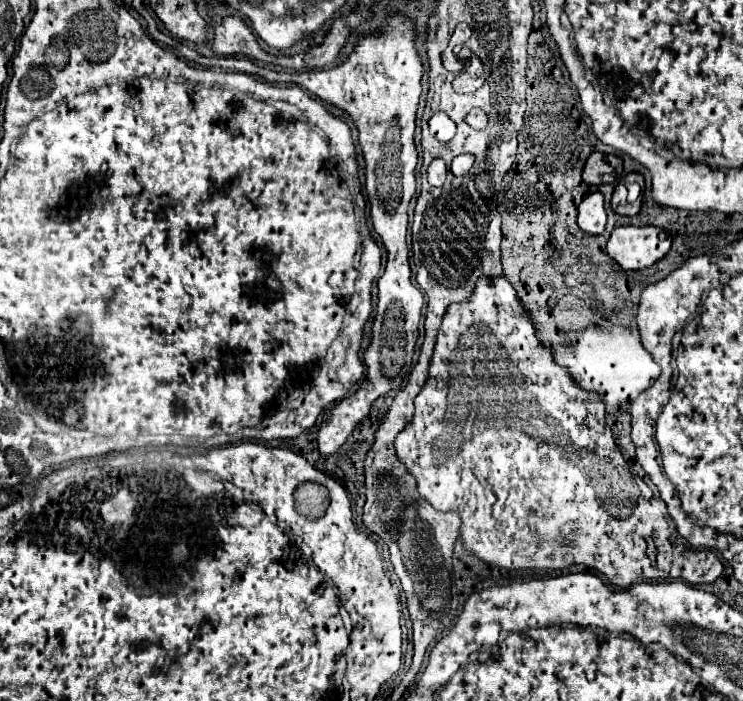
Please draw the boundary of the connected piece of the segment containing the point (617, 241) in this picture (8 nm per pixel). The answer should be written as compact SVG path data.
M616 227L608 241L608 255L626 271L646 269L670 251L672 239L660 227Z

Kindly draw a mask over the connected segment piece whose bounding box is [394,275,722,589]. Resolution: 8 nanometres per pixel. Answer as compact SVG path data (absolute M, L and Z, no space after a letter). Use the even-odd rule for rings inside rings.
M498 275L496 279L492 279L492 277L482 277L480 281L476 281L476 285L474 285L474 289L472 289L472 295L470 295L470 299L468 299L466 303L464 303L464 301L462 301L462 303L452 303L452 305L448 307L448 311L446 311L446 315L444 315L444 321L442 321L442 325L440 325L438 339L436 339L436 347L434 347L434 355L432 355L432 361L430 361L430 367L428 367L428 381L426 381L424 387L422 387L422 395L418 395L418 399L414 399L414 405L416 405L416 411L414 411L412 421L410 421L398 435L396 435L396 441L394 441L396 457L398 457L398 461L404 463L406 469L416 477L418 493L420 493L420 495L422 495L422 497L424 497L436 511L442 511L442 513L446 513L446 511L458 511L458 515L460 515L460 519L462 519L462 525L460 525L460 537L462 537L464 549L466 549L468 553L476 555L480 561L490 563L490 565L500 567L500 569L566 569L566 567L570 567L570 565L586 565L588 569L598 569L600 573L606 575L606 579L608 579L612 585L622 587L622 589L630 587L632 583L636 583L636 581L640 581L640 579L676 579L676 577L678 577L678 579L684 579L684 581L688 581L688 583L692 583L692 585L700 585L700 583L712 583L712 581L716 581L716 579L722 575L722 563L718 561L718 557L716 557L714 551L687 549L683 544L671 545L672 543L669 539L661 537L660 525L668 525L668 519L666 519L666 515L664 515L660 503L654 501L652 489L650 489L648 485L640 485L640 481L630 473L630 467L628 467L626 459L622 457L618 445L614 443L612 429L610 429L608 423L606 423L606 409L604 409L604 403L602 403L600 395L594 393L594 391L586 391L586 389L582 389L582 387L580 387L580 385L578 385L578 383L576 383L576 381L574 381L574 379L572 379L572 377L570 377L570 375L568 375L568 373L554 361L552 351L550 351L550 349L538 339L538 335L536 335L536 327L534 327L534 323L532 323L532 315L530 315L530 311L526 311L526 307L524 307L522 301L518 299L516 289L508 283L508 279L506 279L504 275ZM646 537L652 537L655 541L657 548L657 567L652 567L652 565L650 565L650 559L648 559L648 555L646 555Z

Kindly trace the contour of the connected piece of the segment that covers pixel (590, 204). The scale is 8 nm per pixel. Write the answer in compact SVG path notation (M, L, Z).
M594 191L578 205L578 227L590 235L600 235L606 225L606 209L602 193Z

